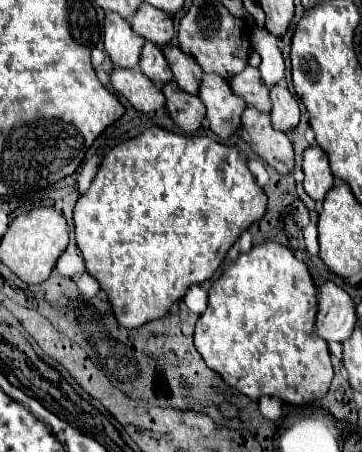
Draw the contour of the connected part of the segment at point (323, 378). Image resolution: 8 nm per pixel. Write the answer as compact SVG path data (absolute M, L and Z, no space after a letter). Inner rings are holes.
M264 242L264 244L258 244L258 246L252 246L250 252L246 254L240 254L238 260L232 264L230 272L224 276L224 278L218 278L212 286L210 286L210 300L208 300L208 308L206 312L198 318L196 322L196 330L194 330L194 346L196 350L200 352L200 356L204 358L204 362L208 364L208 368L212 368L214 372L218 372L224 382L228 382L230 386L234 386L236 390L240 390L242 394L246 394L248 398L252 400L258 400L260 396L268 394L268 396L278 396L280 400L288 402L288 404L306 404L306 402L312 402L320 396L324 396L330 388L330 382L332 382L332 364L330 364L330 354L328 354L328 344L324 338L316 336L316 328L314 328L314 322L316 322L316 286L314 286L314 280L306 268L304 262L300 262L292 250L288 246L282 246L282 244L276 244L276 242ZM230 276L232 280L232 286L226 288L226 278Z

